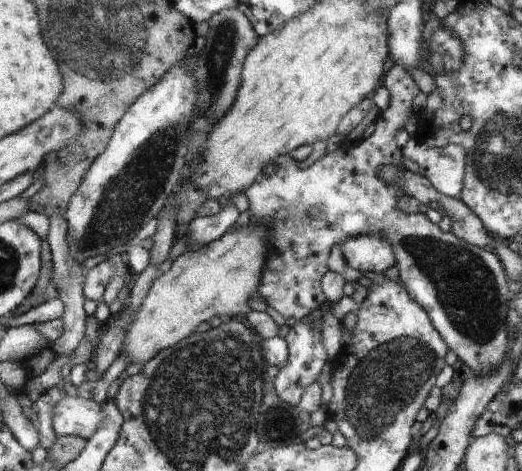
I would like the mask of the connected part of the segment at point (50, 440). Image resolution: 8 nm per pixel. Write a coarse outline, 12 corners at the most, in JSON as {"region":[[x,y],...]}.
{"region":[[59,386],[44,392],[31,406],[29,419],[41,432],[48,451],[59,436],[53,406],[66,396]]}

